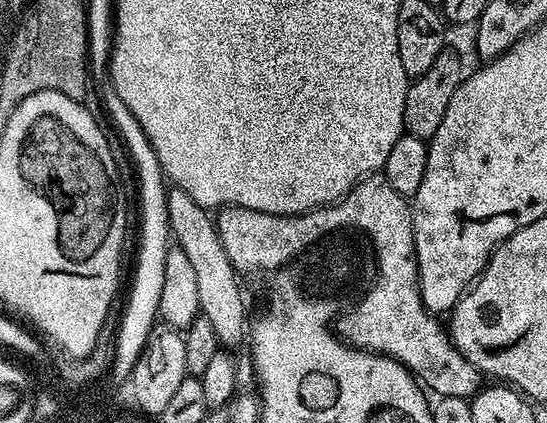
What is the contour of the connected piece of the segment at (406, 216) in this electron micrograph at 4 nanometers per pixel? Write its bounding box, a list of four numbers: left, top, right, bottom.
[216,174,484,399]

